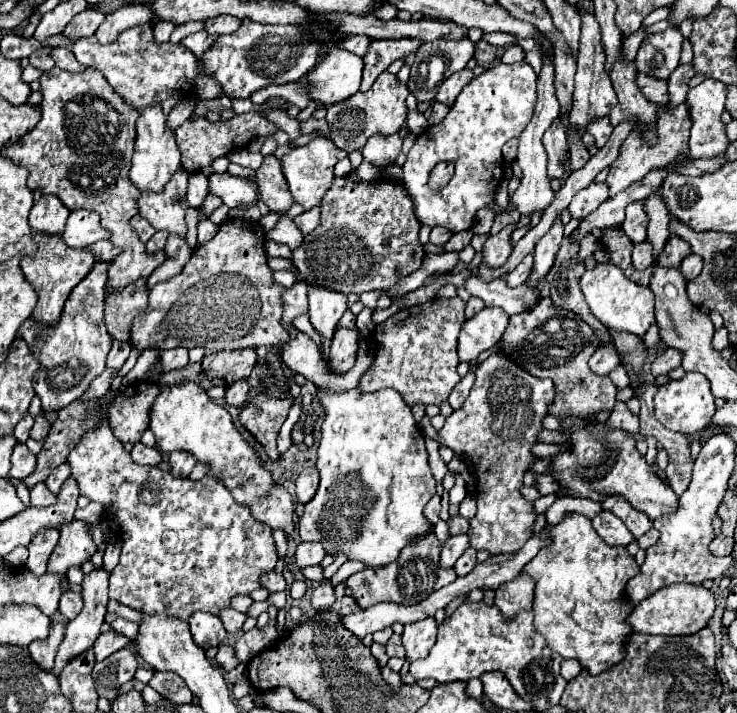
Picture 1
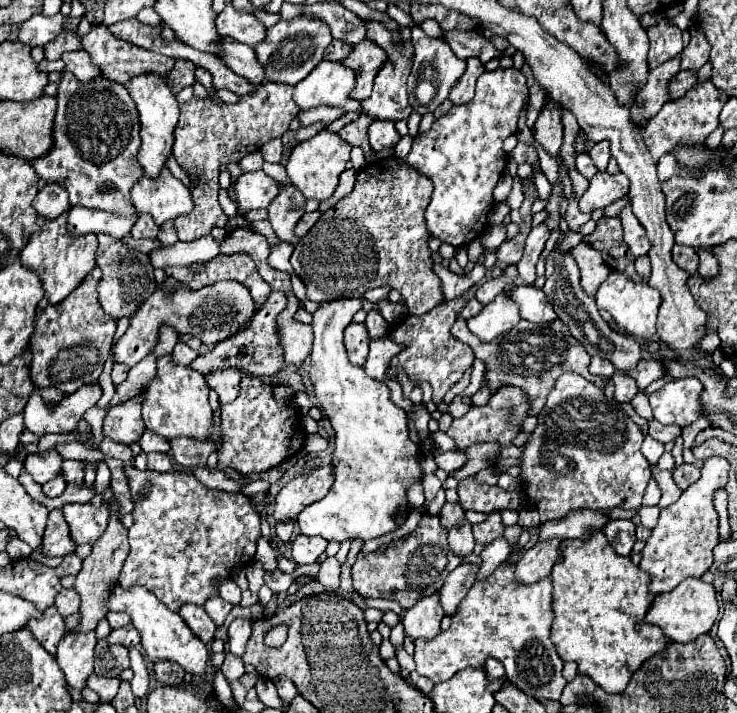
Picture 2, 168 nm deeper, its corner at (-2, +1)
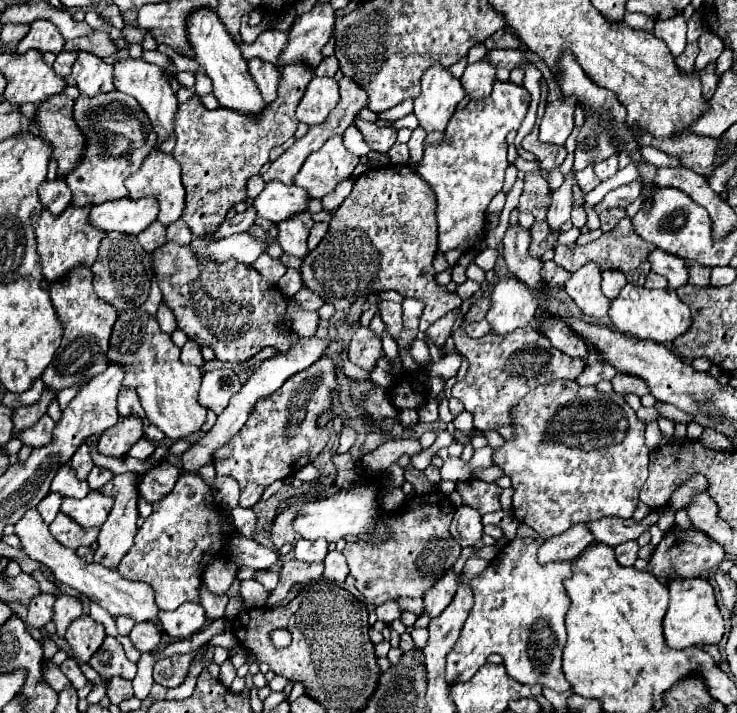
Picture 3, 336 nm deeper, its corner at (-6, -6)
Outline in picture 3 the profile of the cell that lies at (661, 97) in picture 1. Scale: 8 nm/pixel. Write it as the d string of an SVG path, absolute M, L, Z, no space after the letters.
M708 64L704 70L700 70L698 78L702 82L702 96L704 96L704 100L710 100L710 96L716 90L716 84L718 84L718 76L714 74L714 64Z

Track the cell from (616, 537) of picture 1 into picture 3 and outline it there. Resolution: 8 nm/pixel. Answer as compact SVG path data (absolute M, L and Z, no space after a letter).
M628 540L628 542L624 542L624 544L618 544L618 546L614 548L616 560L618 560L622 566L632 566L634 560L636 560L636 556L638 556L638 550L640 550L640 546L638 546L636 540Z

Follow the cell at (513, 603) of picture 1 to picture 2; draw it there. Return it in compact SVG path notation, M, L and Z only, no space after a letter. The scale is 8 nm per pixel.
M546 539L528 549L516 565L516 577L522 583L536 583L540 577L550 575L562 539Z

